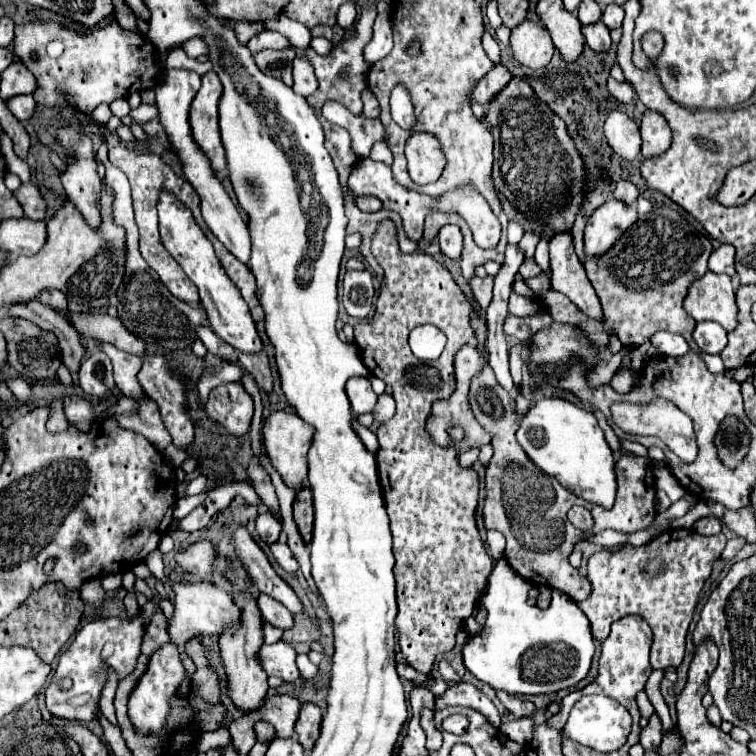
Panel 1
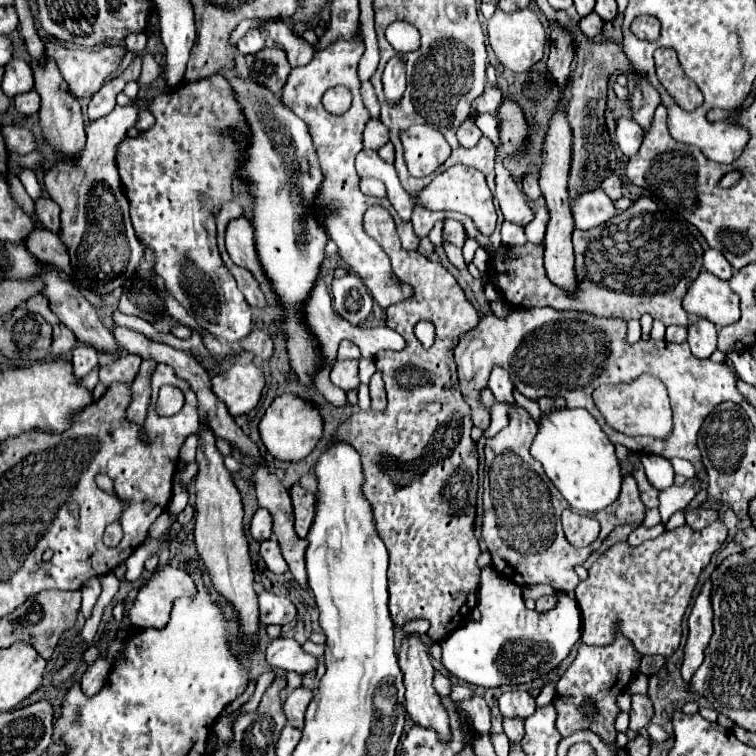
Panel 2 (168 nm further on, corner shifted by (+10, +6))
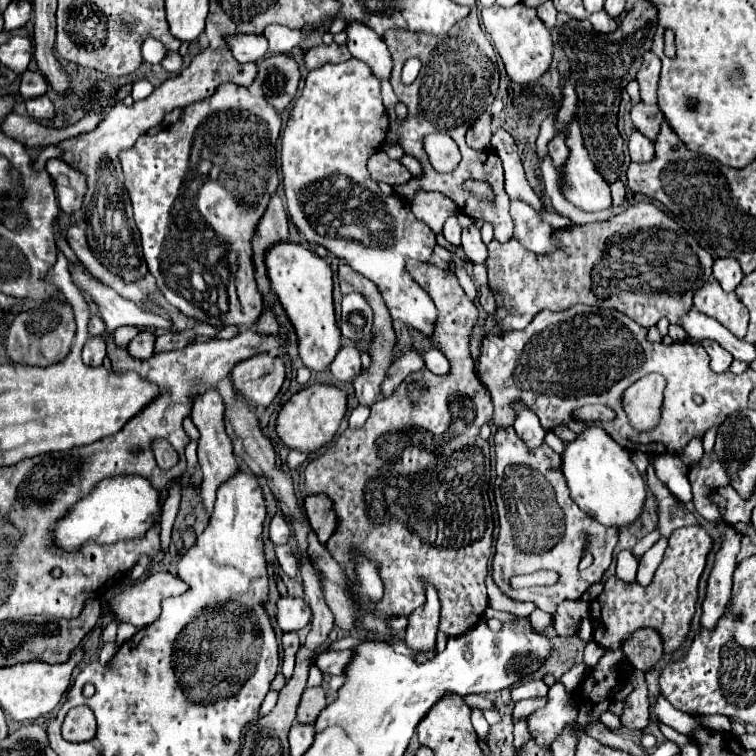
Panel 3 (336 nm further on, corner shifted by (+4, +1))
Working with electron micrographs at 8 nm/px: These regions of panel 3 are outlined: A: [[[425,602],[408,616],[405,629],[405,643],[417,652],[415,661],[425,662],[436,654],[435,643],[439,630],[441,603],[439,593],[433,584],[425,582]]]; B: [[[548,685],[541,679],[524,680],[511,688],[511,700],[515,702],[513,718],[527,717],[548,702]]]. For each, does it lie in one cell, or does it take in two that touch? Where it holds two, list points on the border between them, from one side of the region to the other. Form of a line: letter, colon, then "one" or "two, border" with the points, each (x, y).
A: one
B: two, border (547, 694), (522, 698), (515, 702)

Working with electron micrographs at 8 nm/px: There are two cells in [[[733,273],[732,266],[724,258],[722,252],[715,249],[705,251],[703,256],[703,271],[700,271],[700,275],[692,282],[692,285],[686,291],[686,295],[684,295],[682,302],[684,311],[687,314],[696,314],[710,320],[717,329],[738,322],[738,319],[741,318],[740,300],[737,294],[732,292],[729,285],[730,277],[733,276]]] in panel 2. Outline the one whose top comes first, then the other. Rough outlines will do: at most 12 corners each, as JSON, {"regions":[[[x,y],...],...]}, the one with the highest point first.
{"regions":[[[705,251],[703,269],[730,281],[734,273],[722,252]],[[703,269],[682,302],[717,329],[741,318],[729,281]]]}

